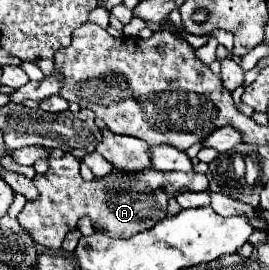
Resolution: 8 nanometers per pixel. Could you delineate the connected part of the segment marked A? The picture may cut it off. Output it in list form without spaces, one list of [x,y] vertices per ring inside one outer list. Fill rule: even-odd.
[[[61,148],[51,150],[49,154],[49,170],[45,174],[37,174],[33,178],[39,200],[31,200],[25,204],[21,214],[17,216],[21,228],[29,230],[33,240],[41,246],[51,246],[51,250],[61,250],[63,238],[67,232],[71,232],[77,226],[77,220],[81,216],[89,216],[93,226],[101,232],[105,232],[111,238],[131,238],[137,232],[143,232],[151,226],[155,226],[161,218],[167,216],[167,202],[169,198],[181,194],[181,192],[203,192],[207,190],[207,176],[199,172],[159,172],[159,170],[147,170],[147,172],[111,172],[103,176],[99,182],[85,182],[79,174],[79,160],[71,152],[63,152]]]

